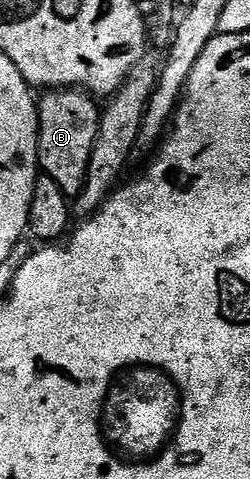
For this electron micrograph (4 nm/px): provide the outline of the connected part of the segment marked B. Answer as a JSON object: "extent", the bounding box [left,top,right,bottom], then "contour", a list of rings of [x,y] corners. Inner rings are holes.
{"extent":[37,88,102,200],"contour":[[[66,88],[42,93],[37,103],[37,165],[70,200],[76,199],[87,180],[87,164],[102,115],[97,102],[94,95],[80,88]]]}

